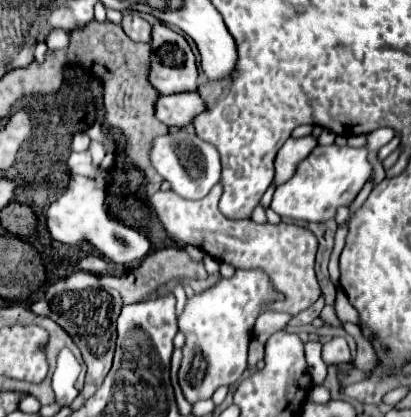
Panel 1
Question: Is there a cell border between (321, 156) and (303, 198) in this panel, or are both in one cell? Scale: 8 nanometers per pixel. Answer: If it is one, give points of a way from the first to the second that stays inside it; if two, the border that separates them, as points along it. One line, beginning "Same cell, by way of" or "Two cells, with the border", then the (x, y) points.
Same cell, by way of (322, 186)

